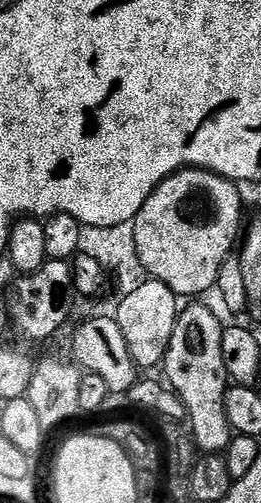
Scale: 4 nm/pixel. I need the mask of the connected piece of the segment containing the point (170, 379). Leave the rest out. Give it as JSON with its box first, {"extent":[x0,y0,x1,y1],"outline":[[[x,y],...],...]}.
{"extent":[160,302,232,455],"outline":[[[203,302],[191,303],[194,303],[191,307],[183,306],[179,310],[176,329],[172,329],[172,341],[168,341],[168,353],[160,367],[166,370],[165,382],[170,390],[178,394],[184,405],[195,448],[199,452],[216,455],[225,452],[232,438],[226,412],[228,378],[221,349],[224,323]]]}

